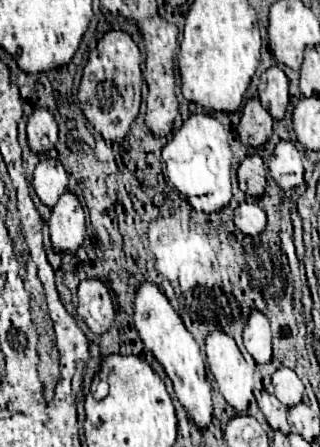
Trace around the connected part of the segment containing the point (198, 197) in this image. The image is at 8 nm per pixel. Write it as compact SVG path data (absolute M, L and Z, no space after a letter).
M191 114L173 138L163 148L169 182L173 188L201 212L217 212L231 200L231 148L227 142L229 132L211 114Z

